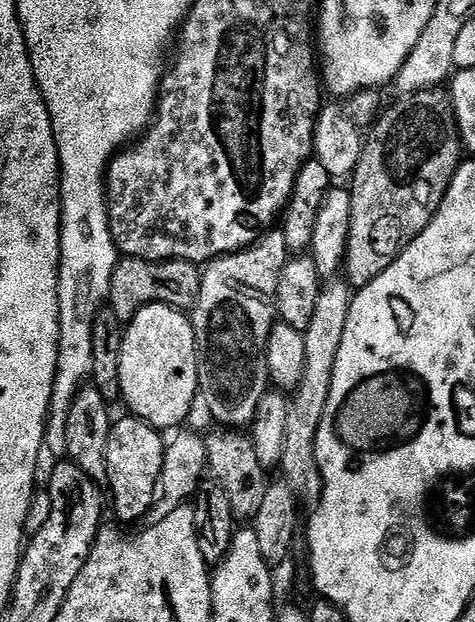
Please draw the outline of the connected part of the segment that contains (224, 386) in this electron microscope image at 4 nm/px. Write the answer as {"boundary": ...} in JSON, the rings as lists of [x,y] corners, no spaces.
{"boundary":[[[270,229],[251,247],[236,251],[234,255],[220,255],[204,264],[201,271],[201,288],[197,302],[191,308],[191,322],[197,346],[197,385],[200,398],[211,418],[225,429],[245,429],[252,424],[263,397],[270,390],[267,369],[267,341],[278,318],[274,300],[277,282],[285,264],[291,258],[289,241],[284,230]]]}

